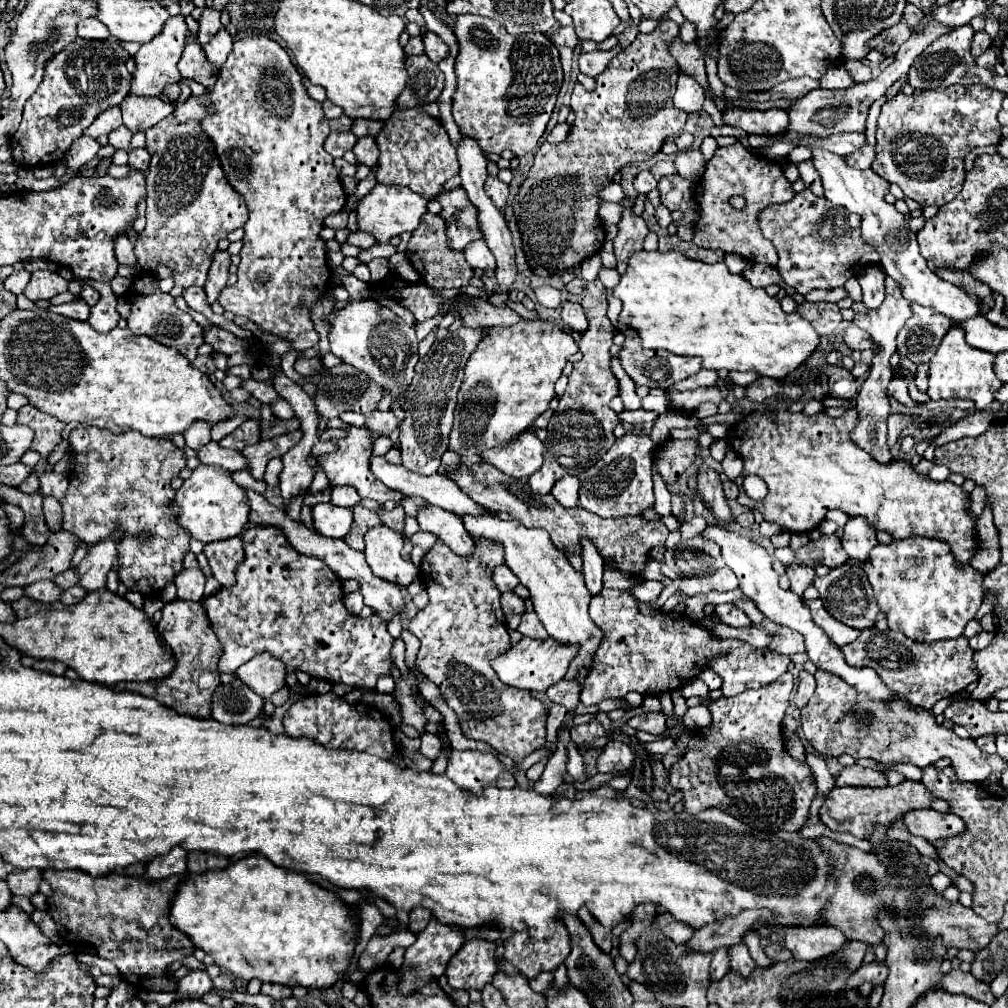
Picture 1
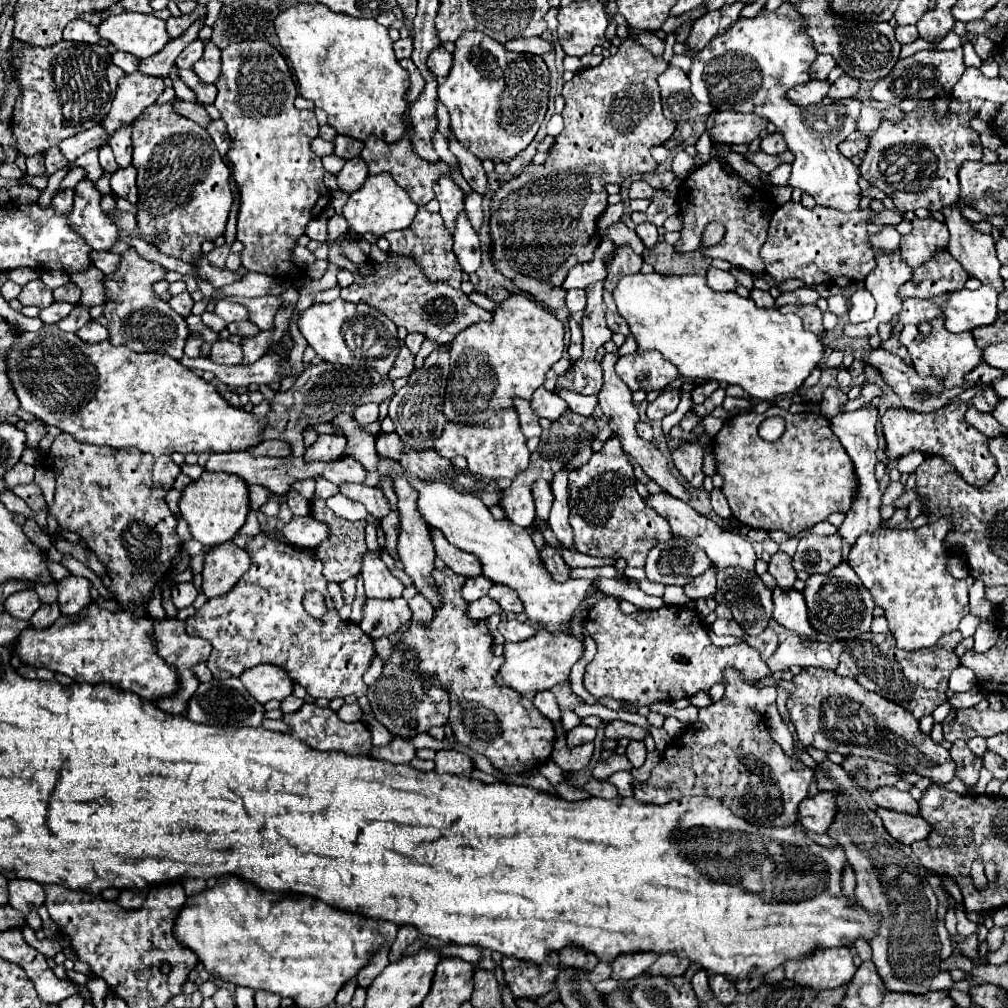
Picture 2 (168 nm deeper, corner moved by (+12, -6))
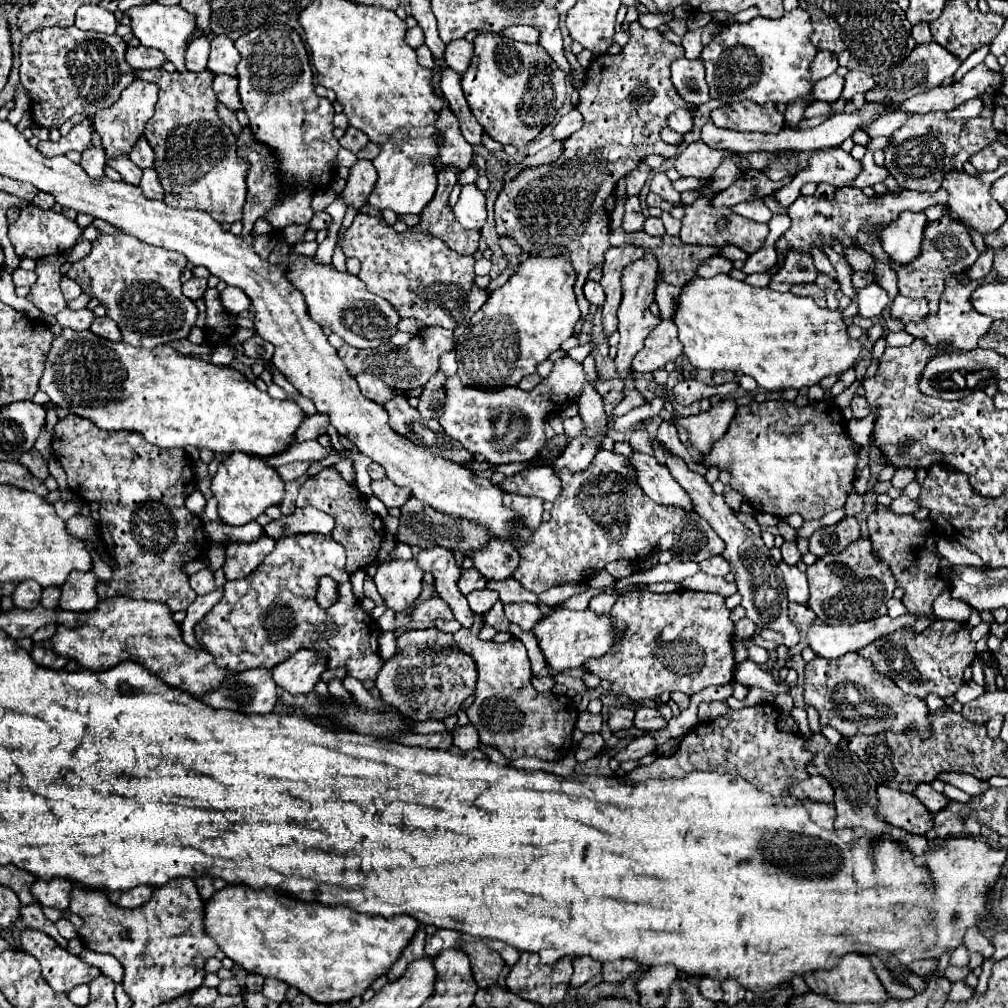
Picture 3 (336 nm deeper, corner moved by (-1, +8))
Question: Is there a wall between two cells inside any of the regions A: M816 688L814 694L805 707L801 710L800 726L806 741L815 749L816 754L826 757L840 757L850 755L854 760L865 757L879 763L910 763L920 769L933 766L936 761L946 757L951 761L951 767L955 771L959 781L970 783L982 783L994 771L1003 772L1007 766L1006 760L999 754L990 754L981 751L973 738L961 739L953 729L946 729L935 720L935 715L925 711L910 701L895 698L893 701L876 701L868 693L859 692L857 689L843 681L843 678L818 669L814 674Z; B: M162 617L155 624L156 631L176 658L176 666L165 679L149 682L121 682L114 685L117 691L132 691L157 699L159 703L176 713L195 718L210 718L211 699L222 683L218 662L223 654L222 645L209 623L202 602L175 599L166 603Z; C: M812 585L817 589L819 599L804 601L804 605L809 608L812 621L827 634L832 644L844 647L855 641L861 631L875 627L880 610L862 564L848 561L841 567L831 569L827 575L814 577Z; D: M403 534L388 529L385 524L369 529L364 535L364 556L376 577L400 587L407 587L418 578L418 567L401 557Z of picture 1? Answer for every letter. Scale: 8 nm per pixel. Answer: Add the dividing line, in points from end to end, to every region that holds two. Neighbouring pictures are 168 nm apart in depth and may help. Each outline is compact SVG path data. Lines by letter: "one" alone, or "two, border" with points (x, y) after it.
A: one
B: one
C: two, border (820, 598), (824, 608), (832, 616), (860, 631)
D: one

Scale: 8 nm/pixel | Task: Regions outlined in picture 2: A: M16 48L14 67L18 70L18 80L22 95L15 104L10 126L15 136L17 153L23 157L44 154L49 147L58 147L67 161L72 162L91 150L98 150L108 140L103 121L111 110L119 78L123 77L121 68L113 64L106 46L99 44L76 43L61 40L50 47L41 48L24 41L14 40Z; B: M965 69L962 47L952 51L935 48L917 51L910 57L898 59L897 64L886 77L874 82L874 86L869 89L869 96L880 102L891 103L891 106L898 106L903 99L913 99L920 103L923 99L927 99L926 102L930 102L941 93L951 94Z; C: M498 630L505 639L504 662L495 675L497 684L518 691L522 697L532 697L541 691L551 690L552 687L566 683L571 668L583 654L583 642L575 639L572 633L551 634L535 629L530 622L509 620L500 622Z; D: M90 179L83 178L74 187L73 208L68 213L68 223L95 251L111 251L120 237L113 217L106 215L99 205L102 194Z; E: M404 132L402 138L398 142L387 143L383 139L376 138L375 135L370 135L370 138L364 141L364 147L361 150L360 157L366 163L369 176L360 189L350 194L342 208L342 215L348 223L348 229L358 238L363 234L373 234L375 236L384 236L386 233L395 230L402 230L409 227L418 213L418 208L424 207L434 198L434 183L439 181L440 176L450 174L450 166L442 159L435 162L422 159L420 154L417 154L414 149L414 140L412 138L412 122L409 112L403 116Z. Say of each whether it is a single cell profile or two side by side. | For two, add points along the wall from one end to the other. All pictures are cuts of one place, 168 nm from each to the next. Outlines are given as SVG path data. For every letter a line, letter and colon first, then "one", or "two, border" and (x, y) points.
A: two, border (102, 124), (95, 124), (72, 134), (65, 138), (58, 146)
B: one
C: two, border (537, 632), (524, 640), (506, 642)
D: one
E: two, border (370, 176), (387, 173), (418, 207)

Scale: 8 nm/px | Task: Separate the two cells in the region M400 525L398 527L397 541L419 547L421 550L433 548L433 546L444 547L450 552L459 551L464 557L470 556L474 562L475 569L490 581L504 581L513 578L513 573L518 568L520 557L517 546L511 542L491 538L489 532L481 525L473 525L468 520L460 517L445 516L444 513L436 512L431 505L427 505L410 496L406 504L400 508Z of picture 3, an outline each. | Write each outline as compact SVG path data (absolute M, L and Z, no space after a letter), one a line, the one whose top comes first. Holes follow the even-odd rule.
M410 496L406 504L400 508L400 525L398 527L397 541L419 547L421 550L433 548L433 546L444 547L450 552L459 551L464 557L473 554L473 550L480 550L490 541L491 536L481 525L473 525L468 520L460 517L445 516L444 513L436 512L431 505L427 505Z
M490 538L480 550L473 550L470 555L475 569L490 581L504 581L513 578L518 568L520 557L517 546L511 542Z

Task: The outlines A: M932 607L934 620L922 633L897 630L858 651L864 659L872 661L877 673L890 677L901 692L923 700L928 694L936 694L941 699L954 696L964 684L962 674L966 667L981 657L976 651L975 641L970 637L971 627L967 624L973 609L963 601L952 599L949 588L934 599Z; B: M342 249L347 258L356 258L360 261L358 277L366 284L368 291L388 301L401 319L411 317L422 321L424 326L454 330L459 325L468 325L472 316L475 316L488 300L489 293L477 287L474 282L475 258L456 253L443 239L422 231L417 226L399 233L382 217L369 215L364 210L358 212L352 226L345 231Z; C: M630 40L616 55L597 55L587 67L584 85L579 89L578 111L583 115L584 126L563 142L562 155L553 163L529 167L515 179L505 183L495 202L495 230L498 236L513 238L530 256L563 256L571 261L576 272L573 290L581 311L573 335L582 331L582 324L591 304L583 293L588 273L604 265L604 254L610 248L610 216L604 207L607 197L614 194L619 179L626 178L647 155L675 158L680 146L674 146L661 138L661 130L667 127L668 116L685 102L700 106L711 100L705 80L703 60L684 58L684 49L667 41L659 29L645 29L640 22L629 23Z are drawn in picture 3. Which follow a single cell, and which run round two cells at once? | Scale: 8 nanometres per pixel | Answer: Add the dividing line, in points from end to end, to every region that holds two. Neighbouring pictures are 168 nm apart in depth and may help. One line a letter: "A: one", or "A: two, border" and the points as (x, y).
A: two, border (934, 619), (942, 618), (966, 623)
B: one
C: two, border (683, 58), (677, 58), (671, 64), (670, 79), (675, 91), (685, 101)

